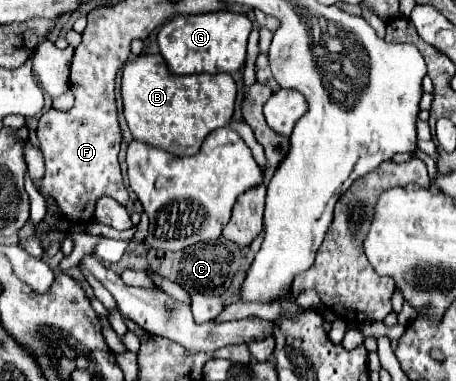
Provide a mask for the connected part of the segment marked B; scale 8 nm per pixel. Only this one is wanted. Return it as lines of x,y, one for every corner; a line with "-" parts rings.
144,54
124,66
120,92
124,118
136,140
176,156
192,156
198,154
204,138
212,130
230,122
238,88
230,74
174,76
166,70
160,54

